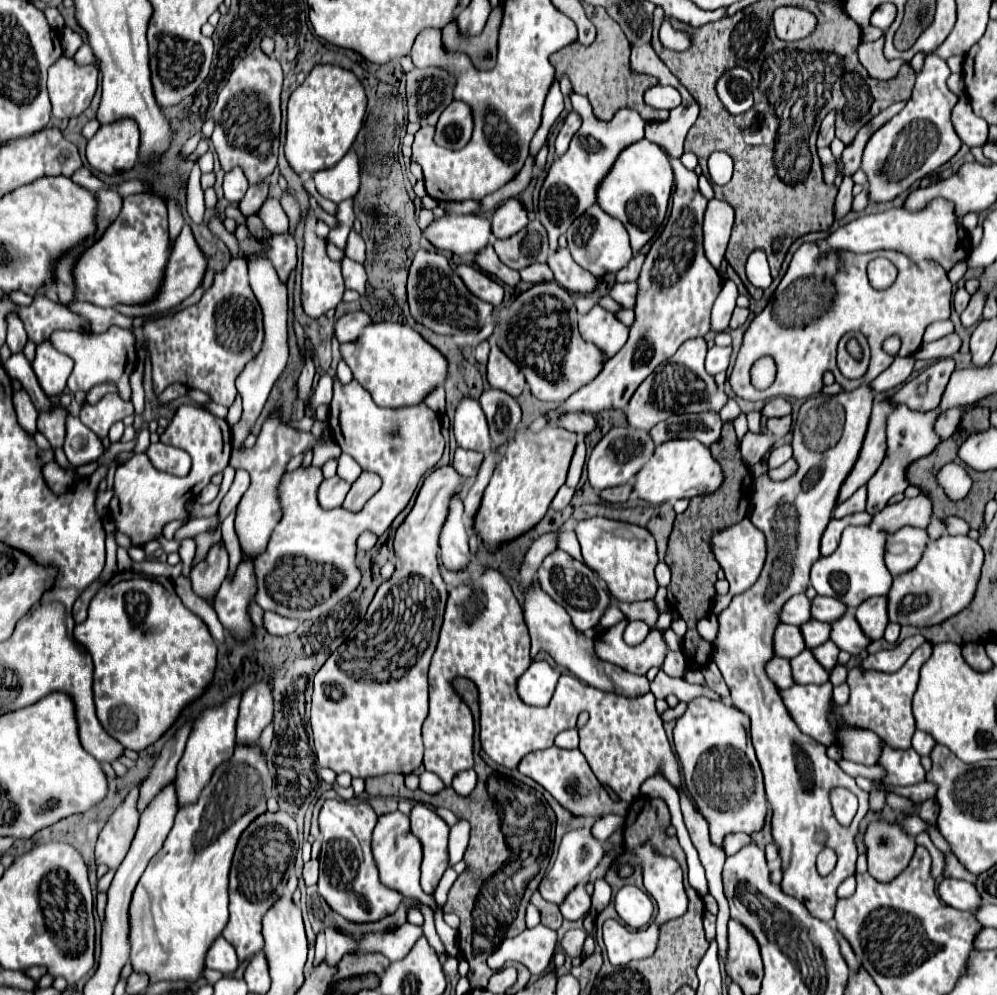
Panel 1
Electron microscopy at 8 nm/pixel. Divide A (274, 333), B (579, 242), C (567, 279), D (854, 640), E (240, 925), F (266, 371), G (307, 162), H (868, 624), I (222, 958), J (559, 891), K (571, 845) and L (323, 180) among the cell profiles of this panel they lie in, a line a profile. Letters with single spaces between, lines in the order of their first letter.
A F
B
C
D
E
G
H
I
J K
L

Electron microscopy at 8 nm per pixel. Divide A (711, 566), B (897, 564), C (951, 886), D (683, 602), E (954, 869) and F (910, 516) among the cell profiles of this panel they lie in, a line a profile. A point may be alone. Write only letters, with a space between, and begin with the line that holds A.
A D
B
C
E
F

